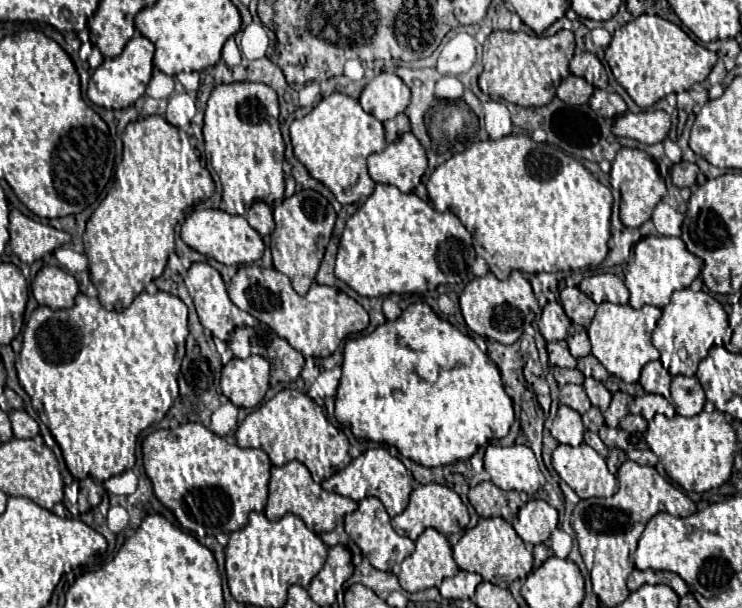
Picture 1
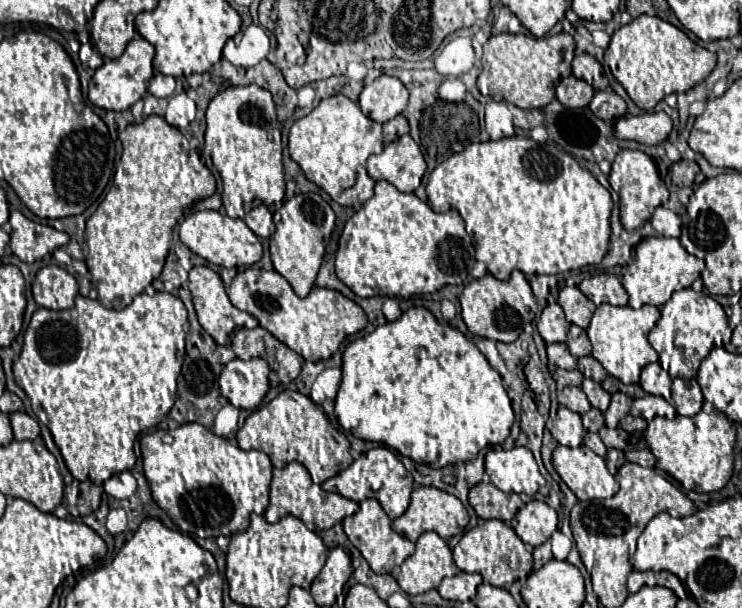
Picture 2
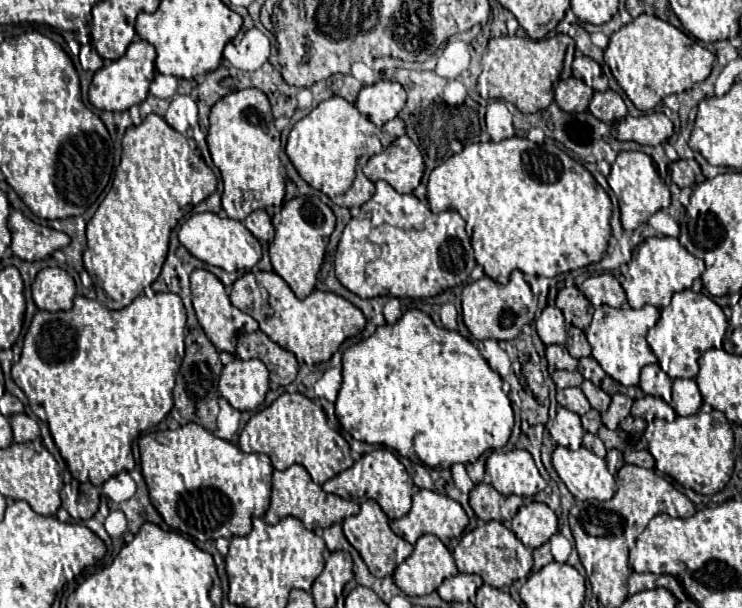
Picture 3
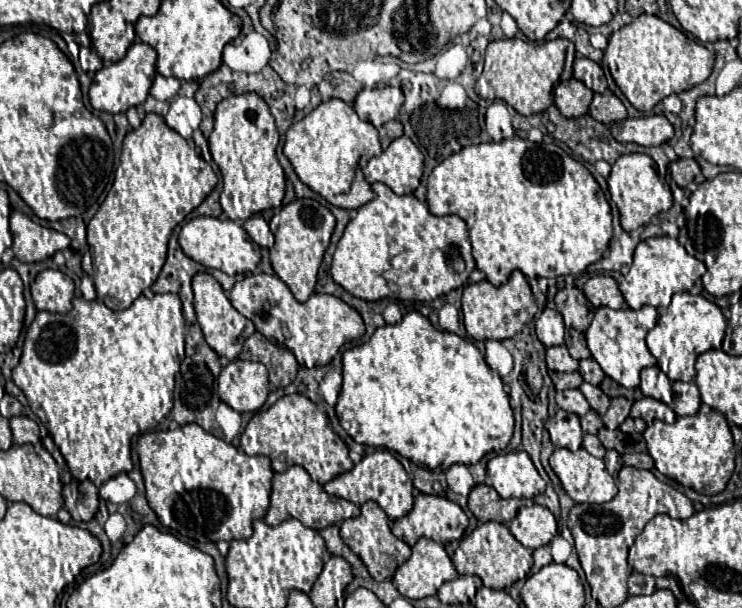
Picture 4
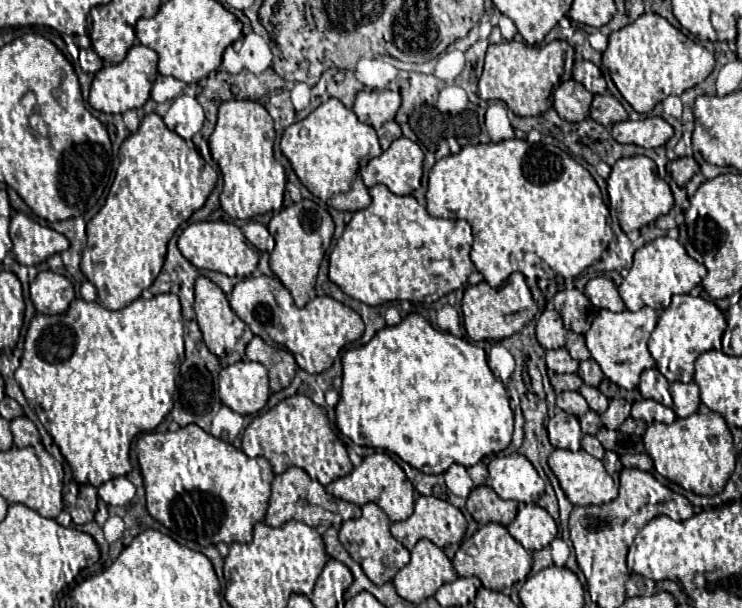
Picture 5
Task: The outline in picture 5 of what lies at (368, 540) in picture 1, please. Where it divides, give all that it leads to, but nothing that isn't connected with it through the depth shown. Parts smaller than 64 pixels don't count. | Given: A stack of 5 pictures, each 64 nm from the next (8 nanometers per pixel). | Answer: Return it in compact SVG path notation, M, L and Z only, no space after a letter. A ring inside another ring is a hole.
M368 502L368 504L362 506L362 516L360 518L342 522L340 542L350 552L350 556L362 566L366 576L374 584L378 584L378 586L384 584L384 582L390 582L394 578L394 574L400 568L404 568L408 564L408 560L410 560L410 552L390 534L390 520L388 520L388 516L374 502Z

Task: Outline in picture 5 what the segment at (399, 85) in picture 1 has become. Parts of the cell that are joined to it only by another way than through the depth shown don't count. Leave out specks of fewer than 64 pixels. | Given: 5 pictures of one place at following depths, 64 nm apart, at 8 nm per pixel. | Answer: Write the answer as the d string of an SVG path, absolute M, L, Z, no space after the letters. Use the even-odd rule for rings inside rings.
M362 90L356 94L354 112L360 122L380 128L384 122L394 120L400 106L400 92L396 90Z

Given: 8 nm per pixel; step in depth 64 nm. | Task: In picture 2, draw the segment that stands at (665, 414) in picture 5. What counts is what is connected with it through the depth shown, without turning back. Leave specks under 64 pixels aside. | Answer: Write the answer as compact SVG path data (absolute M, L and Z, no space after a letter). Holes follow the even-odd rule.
M650 394L634 399L630 414L635 417L643 417L646 421L650 421L656 416L672 420L677 415L675 408L664 398Z

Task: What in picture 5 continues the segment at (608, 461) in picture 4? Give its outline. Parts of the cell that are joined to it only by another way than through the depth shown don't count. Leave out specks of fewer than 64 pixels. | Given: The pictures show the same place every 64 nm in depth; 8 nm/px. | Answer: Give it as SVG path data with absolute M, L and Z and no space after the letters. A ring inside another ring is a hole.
M606 451L602 461L611 476L619 470L619 456L615 452Z

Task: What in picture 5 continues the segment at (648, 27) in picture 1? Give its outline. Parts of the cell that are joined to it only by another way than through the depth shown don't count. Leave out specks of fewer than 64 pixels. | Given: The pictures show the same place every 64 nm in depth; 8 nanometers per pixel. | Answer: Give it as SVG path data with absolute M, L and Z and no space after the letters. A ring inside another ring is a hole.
M642 14L632 24L612 32L608 40L602 64L608 68L624 100L640 114L652 112L666 96L682 94L684 90L704 82L714 68L714 52L682 34L658 14Z

